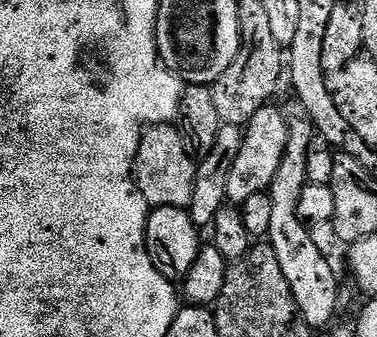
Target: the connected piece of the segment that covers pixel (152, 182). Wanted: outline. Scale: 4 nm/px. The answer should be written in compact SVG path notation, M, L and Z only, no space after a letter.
M155 124L143 131L137 158L134 160L134 180L151 208L176 206L189 209L192 190L196 187L197 169L195 157L190 154L185 139L173 125Z

